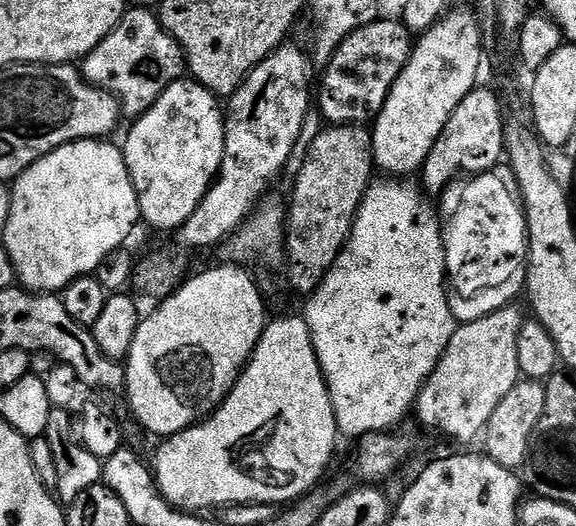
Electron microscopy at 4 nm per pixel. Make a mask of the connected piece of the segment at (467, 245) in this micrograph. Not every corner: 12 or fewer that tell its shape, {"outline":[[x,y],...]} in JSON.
{"outline":[[471,176],[444,233],[455,322],[515,302],[528,234],[518,184]]}

